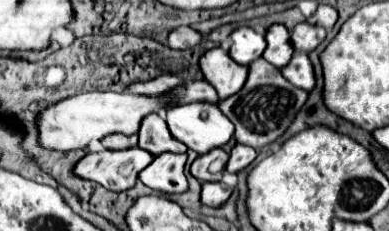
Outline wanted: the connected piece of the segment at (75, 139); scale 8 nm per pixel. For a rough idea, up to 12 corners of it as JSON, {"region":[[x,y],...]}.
{"region":[[203,79],[159,99],[77,93],[37,115],[39,145],[87,149],[133,135],[149,111],[217,103]]}

